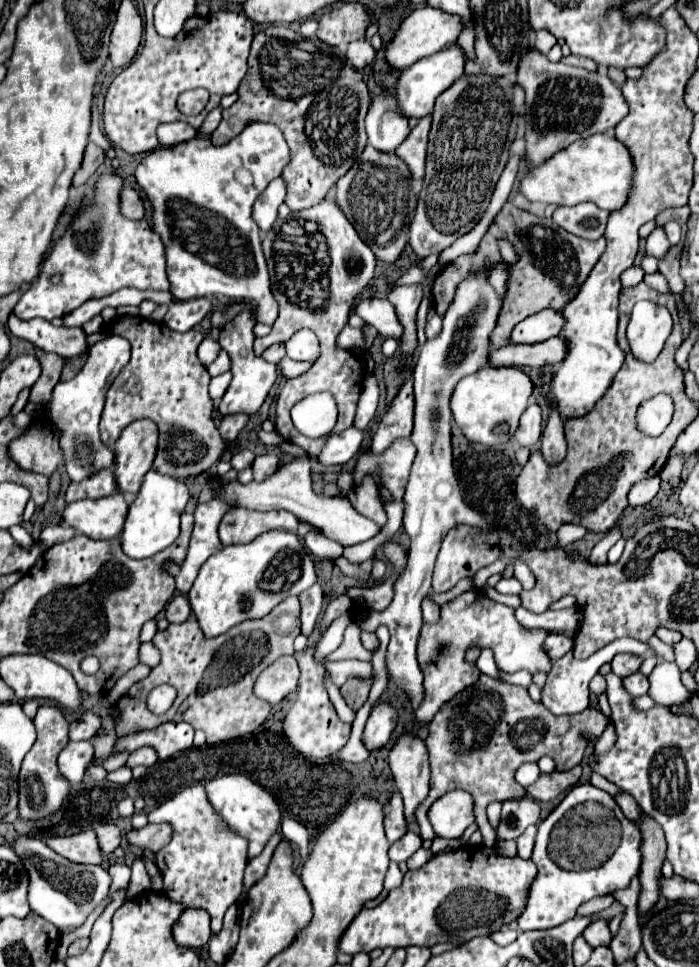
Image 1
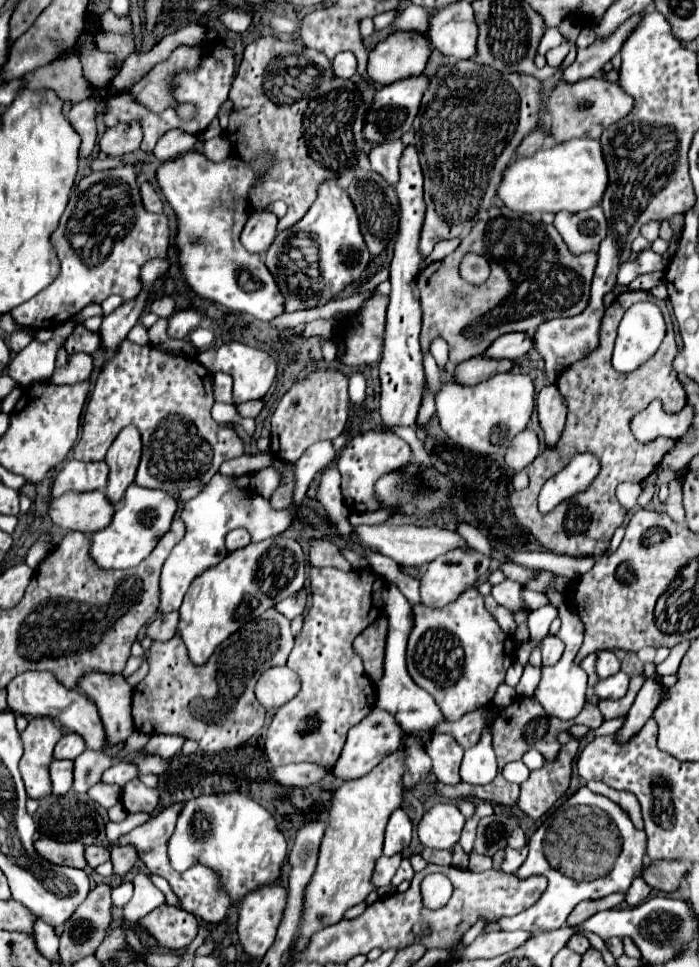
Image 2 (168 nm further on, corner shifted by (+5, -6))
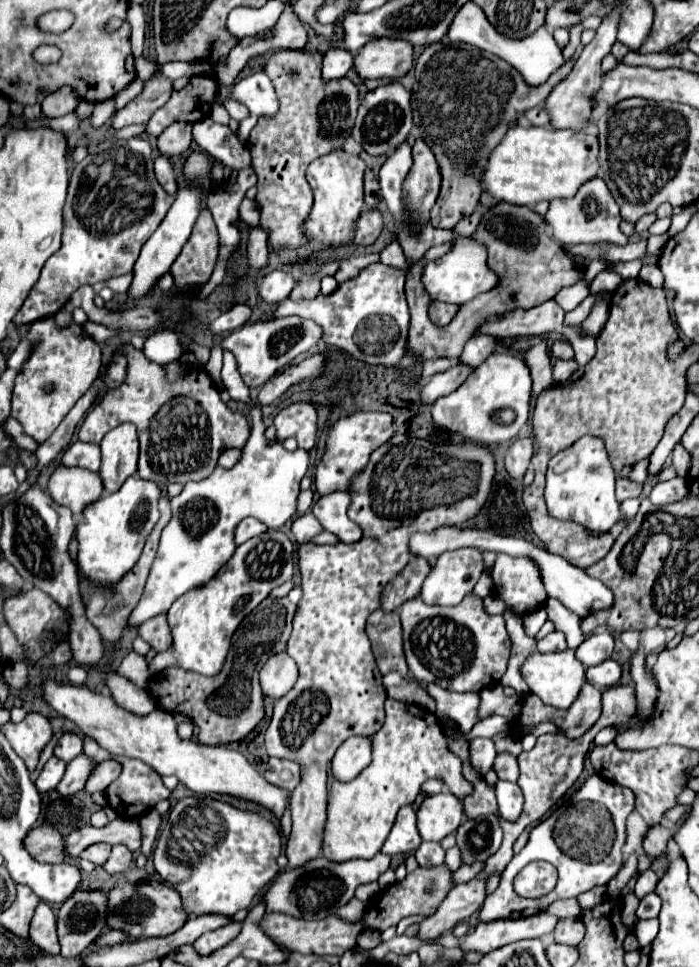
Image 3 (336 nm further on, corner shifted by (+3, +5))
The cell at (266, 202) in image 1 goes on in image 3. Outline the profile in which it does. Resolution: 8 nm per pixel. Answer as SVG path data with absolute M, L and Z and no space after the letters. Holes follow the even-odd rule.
M251 227L247 241L247 259L251 271L261 271L269 263L269 241L263 227Z

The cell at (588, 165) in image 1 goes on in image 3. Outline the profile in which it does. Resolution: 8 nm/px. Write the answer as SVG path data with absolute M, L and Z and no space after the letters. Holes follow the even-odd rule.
M515 125L507 131L505 139L501 139L499 147L491 151L479 181L483 183L483 189L497 201L515 205L535 207L539 201L569 199L585 181L597 175L597 153L599 143L593 135L571 129Z

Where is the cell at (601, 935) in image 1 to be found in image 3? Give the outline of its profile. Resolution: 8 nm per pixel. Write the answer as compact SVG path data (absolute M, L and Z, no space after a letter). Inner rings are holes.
M559 919L553 935L555 935L555 943L577 947L585 935L585 927L579 919Z

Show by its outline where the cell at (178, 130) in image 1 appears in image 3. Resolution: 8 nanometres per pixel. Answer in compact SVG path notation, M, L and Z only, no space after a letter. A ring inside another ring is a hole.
M173 123L157 137L157 149L161 155L183 155L191 145L191 123Z

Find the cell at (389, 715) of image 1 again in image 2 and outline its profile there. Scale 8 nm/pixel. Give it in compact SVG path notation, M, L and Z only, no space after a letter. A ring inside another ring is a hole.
M373 708L369 712L369 716L365 716L357 726L353 726L349 730L345 748L339 756L339 760L335 762L333 774L341 780L353 780L359 776L365 776L367 772L371 772L385 756L389 756L391 752L395 752L403 740L405 732L401 730L401 726L397 726L397 720L391 714L385 714L385 710Z

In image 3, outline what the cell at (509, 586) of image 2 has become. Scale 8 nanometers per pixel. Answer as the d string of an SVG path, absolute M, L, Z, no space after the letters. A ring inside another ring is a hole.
M497 553L491 577L495 583L495 595L505 603L505 611L513 615L523 617L541 607L549 597L539 567L535 567L531 559Z

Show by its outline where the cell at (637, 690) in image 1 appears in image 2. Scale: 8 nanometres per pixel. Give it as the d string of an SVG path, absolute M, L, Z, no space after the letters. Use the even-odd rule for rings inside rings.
M617 672L615 676L601 680L601 682L595 686L595 694L597 694L599 698L617 700L617 698L623 698L623 696L627 694L627 688L629 688L629 676L627 676L625 672Z

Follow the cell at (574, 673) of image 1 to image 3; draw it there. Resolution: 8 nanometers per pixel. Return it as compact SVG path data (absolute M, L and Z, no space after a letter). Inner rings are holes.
M565 649L561 653L533 653L525 659L521 665L521 675L525 683L529 685L529 691L541 697L543 703L553 705L557 709L569 709L571 703L577 699L583 683L585 683L585 667L575 659L575 653L571 649Z

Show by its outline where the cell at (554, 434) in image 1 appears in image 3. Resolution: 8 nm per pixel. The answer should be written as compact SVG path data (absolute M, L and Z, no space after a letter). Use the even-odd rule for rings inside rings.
M557 359L555 367L553 367L553 377L555 377L555 381L557 381L557 383L567 381L567 379L575 373L575 367L579 367L575 359L569 359L569 361L565 361L565 359Z

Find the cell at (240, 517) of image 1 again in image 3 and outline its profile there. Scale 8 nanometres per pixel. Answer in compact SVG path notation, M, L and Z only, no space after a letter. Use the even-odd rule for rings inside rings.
M247 517L247 519L243 519L243 521L239 523L239 527L237 527L237 531L235 531L235 543L241 545L241 543L249 541L249 539L255 537L255 535L257 535L257 519L255 519L255 517Z

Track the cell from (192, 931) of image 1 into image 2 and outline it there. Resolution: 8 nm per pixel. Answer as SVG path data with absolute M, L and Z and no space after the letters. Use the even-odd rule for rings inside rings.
M161 904L153 912L149 912L139 920L139 926L145 926L161 946L173 950L187 948L195 940L199 930L197 918L191 912L169 904Z

